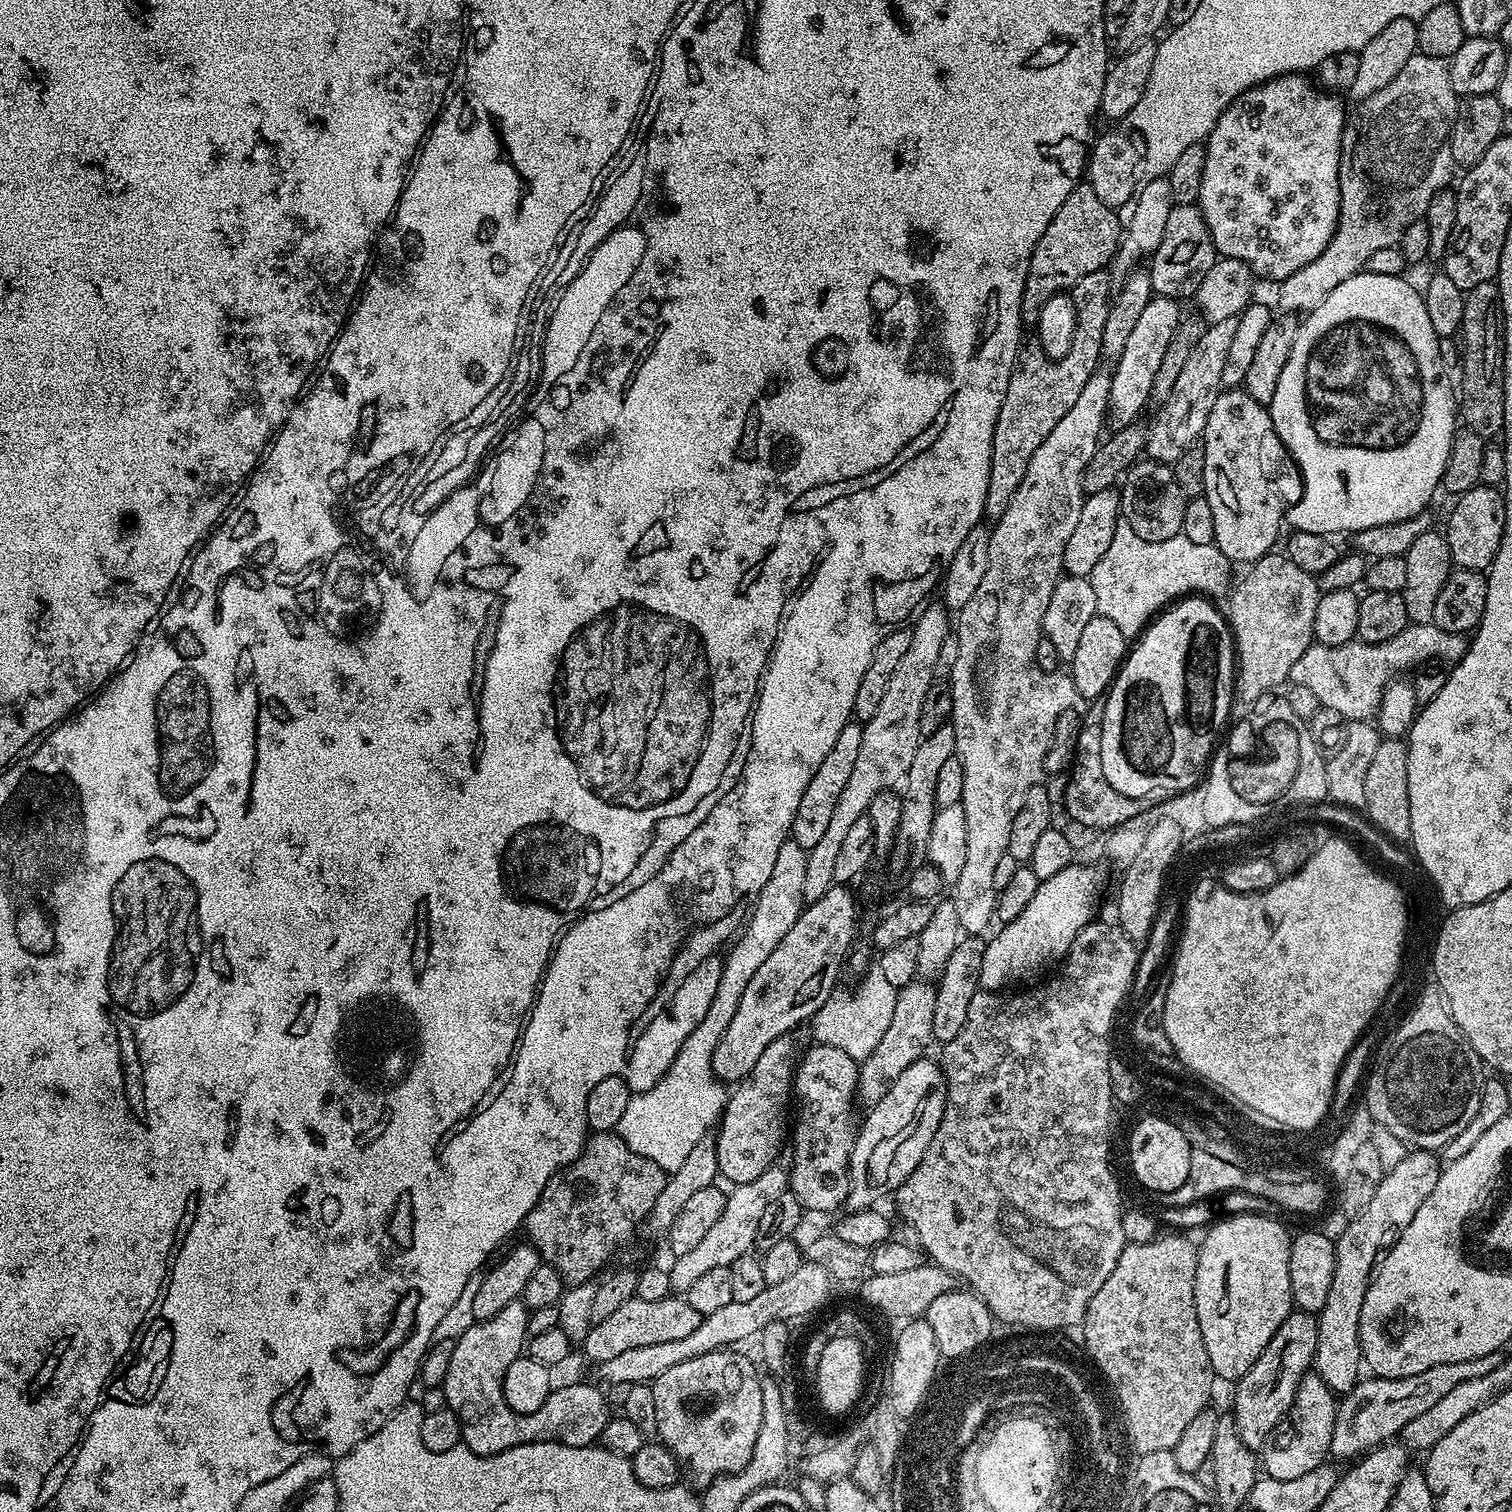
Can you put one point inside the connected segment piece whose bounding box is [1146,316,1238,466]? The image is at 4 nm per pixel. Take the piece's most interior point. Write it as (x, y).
(1179, 426)

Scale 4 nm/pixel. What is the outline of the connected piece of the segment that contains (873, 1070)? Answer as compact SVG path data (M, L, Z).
M913 982L897 991L894 1016L882 1037L882 1042L860 1064L858 1100L861 1105L864 1103L864 1106L871 1106L879 1102L888 1093L888 1087L895 1082L898 1074L902 1074L906 1066L910 1066L927 1053L924 1051L927 1050L928 1044L933 1043L935 998L936 989L928 982Z

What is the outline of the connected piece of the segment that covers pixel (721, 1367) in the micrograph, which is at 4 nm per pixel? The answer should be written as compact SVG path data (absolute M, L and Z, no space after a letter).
M709 1350L694 1356L686 1362L678 1362L678 1366L670 1366L670 1370L666 1370L666 1374L662 1374L658 1379L651 1381L652 1393L654 1394L654 1414L656 1415L655 1435L658 1437L659 1443L665 1444L676 1457L683 1479L688 1479L687 1483L693 1489L705 1490L720 1476L730 1475L740 1472L750 1462L754 1444L758 1439L758 1432L762 1427L762 1379L761 1373L756 1373L756 1368L743 1356L742 1353L736 1352L740 1350Z

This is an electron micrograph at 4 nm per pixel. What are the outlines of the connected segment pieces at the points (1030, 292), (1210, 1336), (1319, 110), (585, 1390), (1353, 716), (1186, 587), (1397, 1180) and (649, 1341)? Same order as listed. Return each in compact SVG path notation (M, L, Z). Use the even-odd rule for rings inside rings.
M1086 182L1077 183L1073 192L1058 206L1058 214L1050 218L1050 226L1038 238L1038 242L1032 251L1032 257L1028 263L1028 273L1024 283L1024 298L1020 301L1020 319L1025 325L1035 325L1039 318L1043 304L1050 298L1060 293L1067 293L1078 282L1078 278L1086 278L1086 274L1107 269L1112 263L1113 256L1116 255L1120 246L1120 237L1122 235L1122 220L1120 222L1117 209L1106 206L1098 194Z
M1229 1215L1224 1219L1228 1220L1217 1219L1203 1233L1204 1241L1199 1241L1194 1306L1213 1373L1235 1382L1258 1362L1278 1326L1294 1310L1290 1294L1292 1241L1283 1223L1268 1216Z
M1290 72L1287 76L1275 76L1273 80L1267 80L1265 84L1256 84L1253 88L1247 88L1240 98L1218 118L1214 130L1210 130L1206 141L1206 166L1202 166L1202 186L1200 187L1198 207L1202 218L1206 220L1206 226L1210 230L1217 253L1221 257L1229 256L1235 260L1241 260L1252 271L1253 277L1265 276L1268 280L1276 280L1275 282L1282 282L1286 278L1290 278L1290 274L1294 274L1298 270L1302 270L1302 266L1314 262L1314 258L1318 258L1318 254L1322 254L1322 250L1328 248L1340 217L1340 194L1342 191L1340 147L1344 144L1344 104L1336 97L1339 95L1328 90L1321 90L1315 83L1312 85L1307 80L1308 78L1307 75Z
M523 1299L515 1300L510 1302L510 1306L506 1306L506 1310L498 1310L494 1318L469 1323L469 1328L461 1336L455 1337L456 1345L454 1354L450 1358L450 1370L446 1370L446 1378L442 1385L444 1402L458 1418L463 1447L469 1448L479 1456L492 1456L510 1450L511 1447L533 1444L539 1440L562 1443L571 1448L586 1448L599 1441L602 1430L610 1419L607 1395L601 1389L599 1392L592 1384L572 1384L569 1388L553 1387L546 1402L538 1406L534 1414L518 1414L510 1410L510 1406L506 1406L506 1398L502 1394L502 1380L506 1374L506 1366L510 1366L510 1362L517 1360L525 1351L528 1313L528 1307L524 1305Z
M1409 624L1401 634L1395 635L1390 642L1382 643L1371 649L1371 656L1364 654L1365 645L1358 640L1344 643L1340 647L1328 647L1313 643L1306 653L1291 667L1289 681L1309 687L1318 698L1321 708L1333 708L1344 716L1345 721L1371 721L1380 711L1384 691L1393 683L1398 672L1410 664L1415 666L1427 662L1459 662L1468 653L1469 641L1461 633L1438 630L1431 624Z
M1120 526L1116 529L1115 538L1110 542L1110 550L1106 550L1098 566L1094 566L1090 577L1094 586L1096 610L1099 615L1110 618L1110 622L1114 622L1118 630L1122 630L1125 638L1136 638L1143 633L1161 609L1171 605L1177 598L1184 598L1189 594L1203 594L1208 598L1220 595L1223 597L1230 588L1228 568L1230 568L1229 561L1224 559L1224 555L1215 544L1198 546L1198 542L1190 542L1190 538L1186 538L1183 534L1169 540L1150 542L1138 538L1138 534L1134 534L1132 528Z
M1412 1150L1393 1168L1387 1169L1378 1182L1378 1188L1370 1204L1356 1217L1344 1225L1344 1233L1335 1237L1336 1261L1334 1262L1334 1282L1330 1282L1330 1294L1326 1306L1318 1314L1316 1329L1316 1359L1314 1372L1322 1378L1333 1394L1347 1394L1361 1379L1362 1353L1360 1350L1360 1319L1362 1302L1366 1302L1366 1290L1372 1284L1374 1269L1385 1254L1393 1248L1418 1206L1430 1198L1430 1190L1438 1186L1442 1171L1442 1160L1432 1150Z
M669 1294L664 1300L646 1302L632 1299L622 1302L622 1306L610 1318L591 1325L584 1339L582 1351L593 1360L596 1366L605 1364L610 1358L618 1358L622 1350L634 1350L634 1346L658 1346L658 1342L675 1342L687 1338L698 1330L701 1317L687 1299Z

